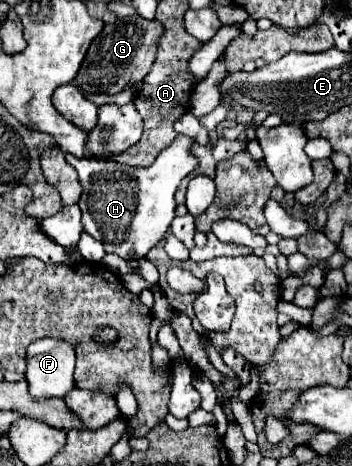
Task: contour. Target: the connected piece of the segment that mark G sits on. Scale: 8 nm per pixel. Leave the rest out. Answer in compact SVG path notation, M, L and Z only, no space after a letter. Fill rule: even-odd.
M141 16L107 24L103 32L91 42L87 56L75 76L75 84L79 86L79 90L87 94L117 94L141 82L155 60L155 46L161 30L163 26L157 20L145 20Z

